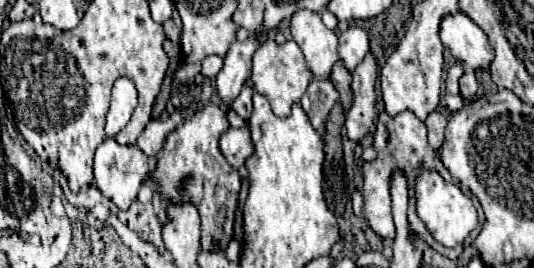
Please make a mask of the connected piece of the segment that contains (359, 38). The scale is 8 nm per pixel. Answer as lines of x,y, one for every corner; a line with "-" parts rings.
349,27
339,35
339,61
347,71
353,71
369,53
369,39
361,27

